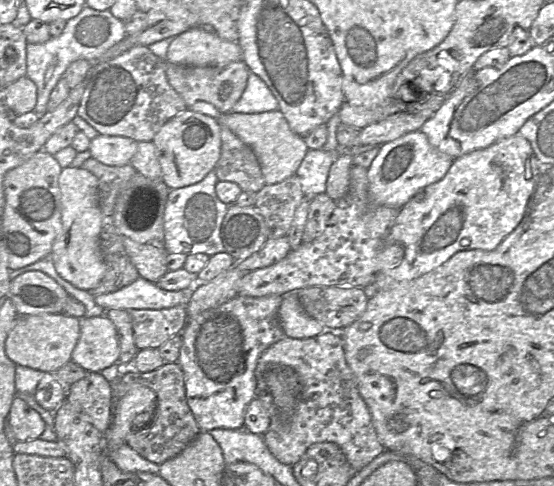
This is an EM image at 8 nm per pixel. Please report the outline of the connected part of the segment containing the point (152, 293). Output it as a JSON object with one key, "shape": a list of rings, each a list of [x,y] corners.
{"shape":[[[141,277],[136,279],[130,285],[110,294],[101,294],[95,296],[95,302],[98,306],[103,308],[104,315],[111,309],[116,310],[139,310],[139,309],[149,309],[149,310],[161,310],[168,309],[179,305],[187,306],[189,299],[192,296],[190,287],[180,291],[166,291],[159,288],[156,284],[151,283]]]}

